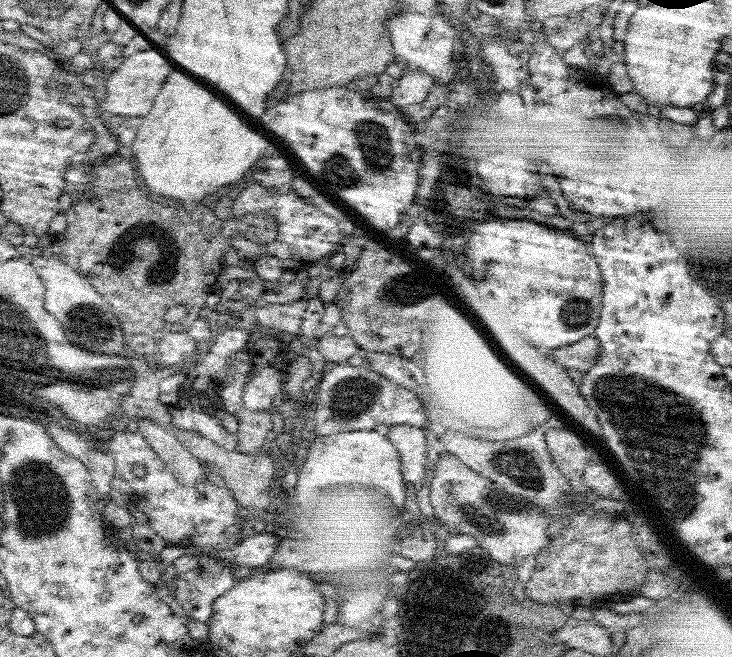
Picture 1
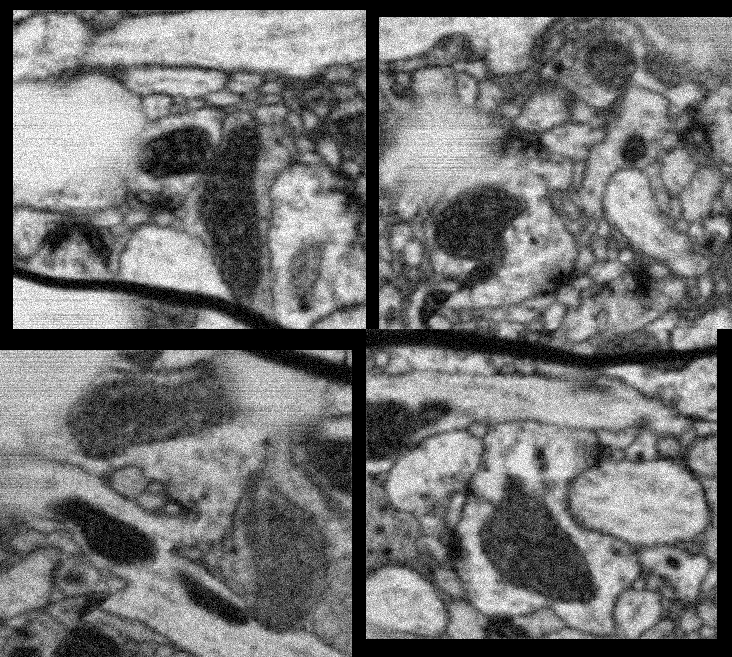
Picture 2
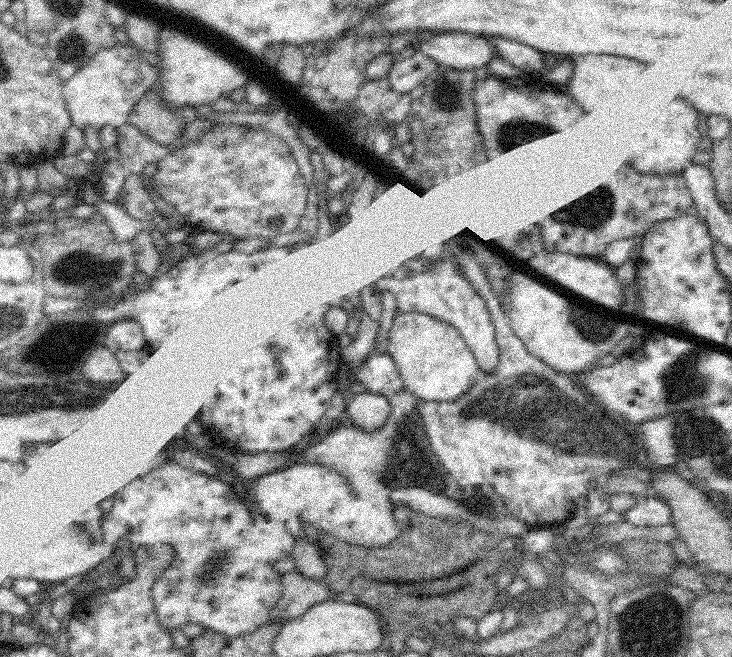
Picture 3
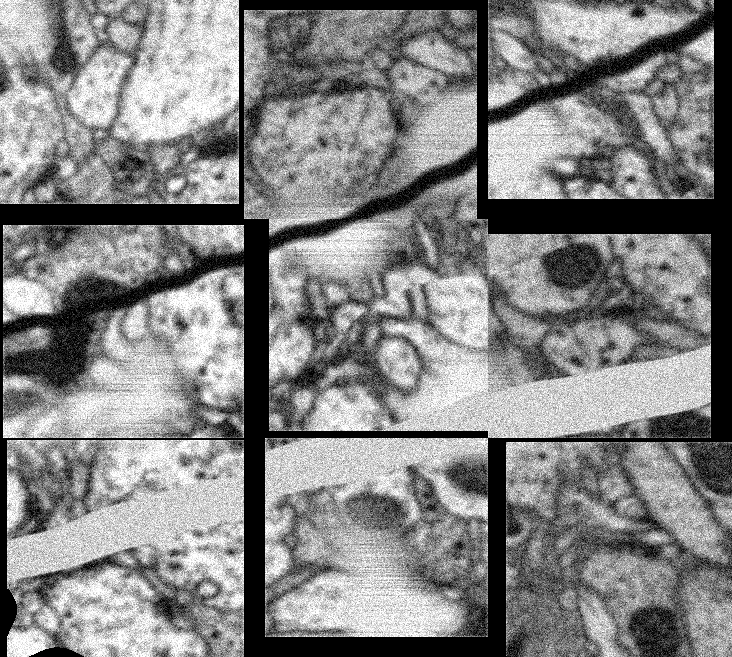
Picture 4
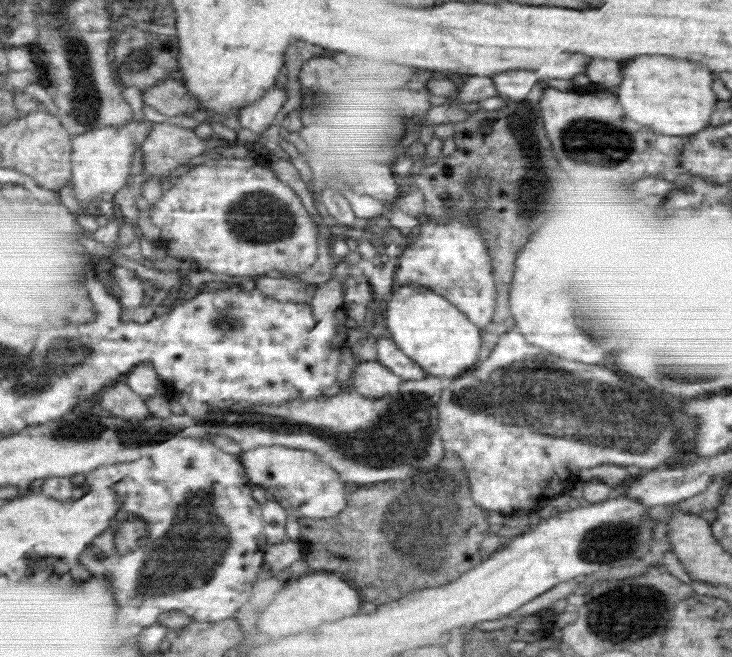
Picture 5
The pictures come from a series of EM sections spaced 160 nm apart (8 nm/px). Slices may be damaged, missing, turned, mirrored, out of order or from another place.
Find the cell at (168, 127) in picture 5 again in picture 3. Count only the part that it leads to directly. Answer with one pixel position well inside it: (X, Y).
(162, 125)

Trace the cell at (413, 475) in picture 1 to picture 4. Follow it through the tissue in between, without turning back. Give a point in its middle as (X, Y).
(402, 365)

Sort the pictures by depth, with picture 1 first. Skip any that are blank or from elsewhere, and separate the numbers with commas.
1, 4, 3, 5, 2

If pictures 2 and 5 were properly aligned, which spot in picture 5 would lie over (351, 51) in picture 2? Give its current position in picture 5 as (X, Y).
(394, 55)

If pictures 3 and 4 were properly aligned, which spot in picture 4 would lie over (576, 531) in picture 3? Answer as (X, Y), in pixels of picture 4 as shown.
(577, 539)

